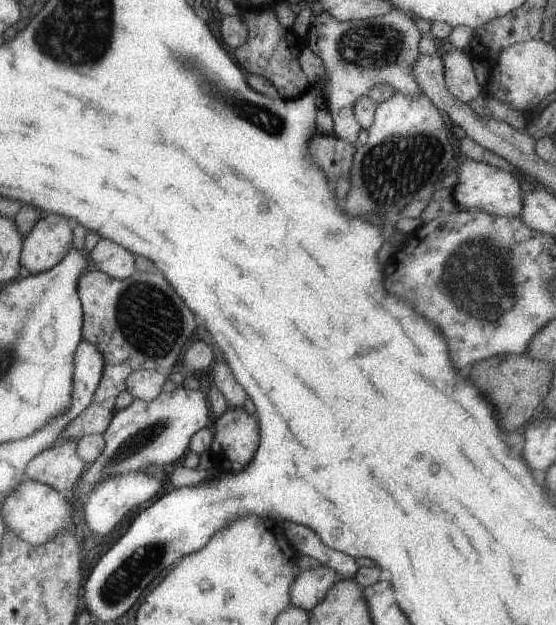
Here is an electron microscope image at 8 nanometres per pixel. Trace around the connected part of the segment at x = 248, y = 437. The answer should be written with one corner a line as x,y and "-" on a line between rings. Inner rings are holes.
226,407
215,417
214,434
207,456
222,473
235,473
248,464
258,446
256,420
240,407

